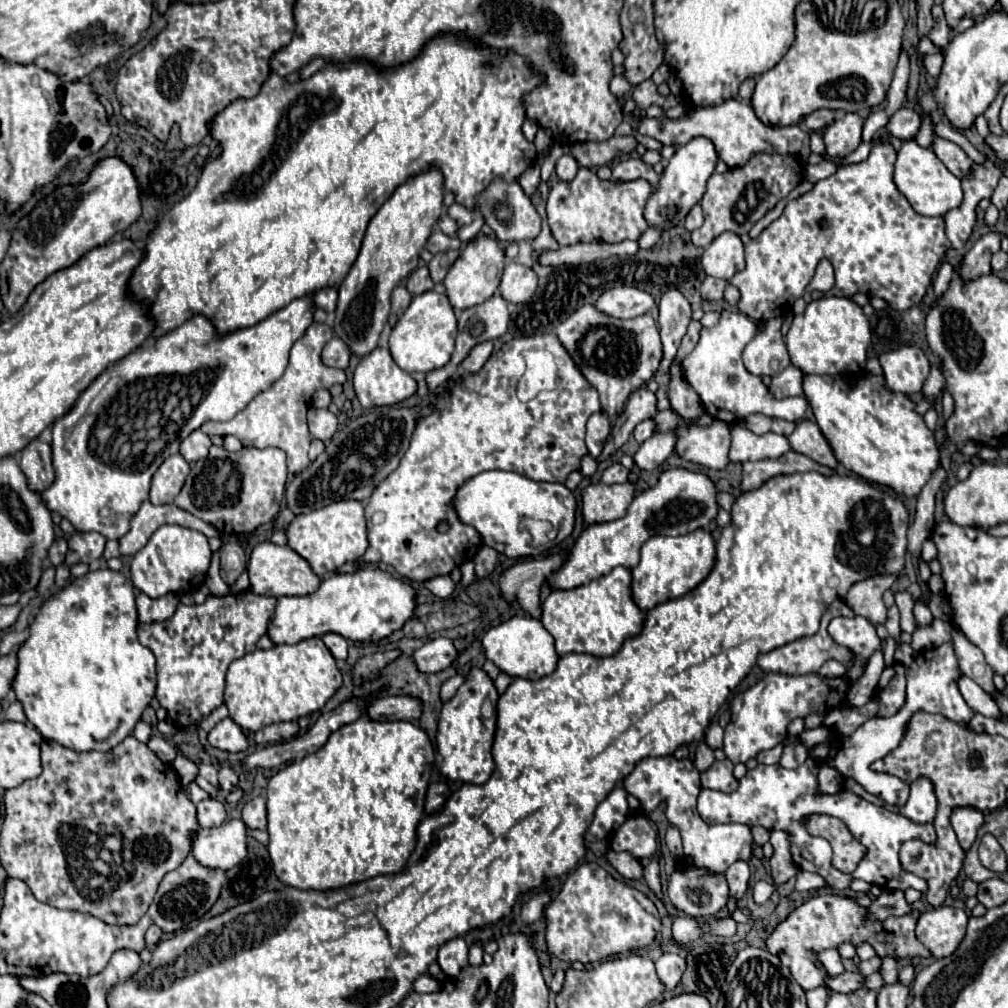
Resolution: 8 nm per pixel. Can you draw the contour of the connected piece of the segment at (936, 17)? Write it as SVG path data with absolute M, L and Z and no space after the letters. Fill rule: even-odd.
M939 5L933 7L933 21L935 21L935 27L933 31L929 33L929 39L939 45L939 47L945 47L949 43L949 37L951 37L951 29L947 27L945 23L945 17L943 17L943 9Z

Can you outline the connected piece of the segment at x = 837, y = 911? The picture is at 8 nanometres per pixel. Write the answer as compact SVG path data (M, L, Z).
M817 895L805 901L801 907L791 911L785 921L781 921L773 933L767 937L767 951L777 955L783 965L789 967L793 979L805 989L815 989L825 981L825 967L819 963L817 953L823 949L837 949L841 943L869 943L879 957L893 959L913 959L913 957L930 958L927 951L915 937L915 923L919 911L911 909L911 913L901 917L887 917L885 921L875 921L869 917L869 909L857 903L857 897L847 895Z

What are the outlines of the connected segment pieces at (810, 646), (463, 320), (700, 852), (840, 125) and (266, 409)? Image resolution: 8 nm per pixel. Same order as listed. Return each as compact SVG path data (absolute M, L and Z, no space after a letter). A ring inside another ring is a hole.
M835 599L823 613L821 617L821 625L819 625L819 631L813 635L813 637L803 637L803 639L797 639L793 643L787 643L779 649L773 649L765 655L759 657L757 665L765 671L765 673L783 673L783 675L809 675L809 673L817 673L817 669L829 661L829 659L835 659L839 663L843 663L845 667L851 667L851 659L853 659L853 653L841 645L835 645L827 633L827 623L833 619L833 617L855 617L853 609L843 601L843 599Z
M495 293L493 297L489 297L487 301L475 305L475 307L469 307L469 309L463 309L461 315L459 315L459 333L457 333L457 341L455 341L455 351L453 351L453 357L451 361L443 367L443 369L437 369L437 371L431 371L427 373L427 383L429 383L429 389L435 389L437 385L443 385L451 375L459 373L459 363L467 357L469 349L481 341L489 341L489 339L497 339L501 337L505 331L507 331L507 325L509 325L509 311L507 311L507 301Z
M647 757L641 759L633 773L625 777L625 789L633 797L639 799L641 809L645 813L653 811L659 801L667 803L667 811L671 815L671 823L679 827L683 837L683 851L685 859L697 867L709 869L713 873L723 873L735 861L747 861L751 857L751 829L739 823L725 823L725 825L709 825L703 823L697 813L697 795L701 791L699 771L689 759L675 759L675 757Z
M845 113L843 117L835 119L823 131L827 157L843 159L849 153L853 153L861 143L861 129L863 129L863 119L857 113Z
M311 323L301 339L297 339L289 353L289 365L279 381L271 385L265 393L259 393L243 411L239 411L231 421L217 423L207 421L199 429L207 435L235 435L243 447L279 447L287 453L289 473L295 475L309 465L309 443L311 433L307 429L307 409L311 405L311 397L317 389L329 389L335 383L345 383L345 371L323 365L321 351L325 343L333 337L333 329L325 323Z

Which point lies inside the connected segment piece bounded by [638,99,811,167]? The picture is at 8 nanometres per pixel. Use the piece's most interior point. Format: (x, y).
(738, 134)

